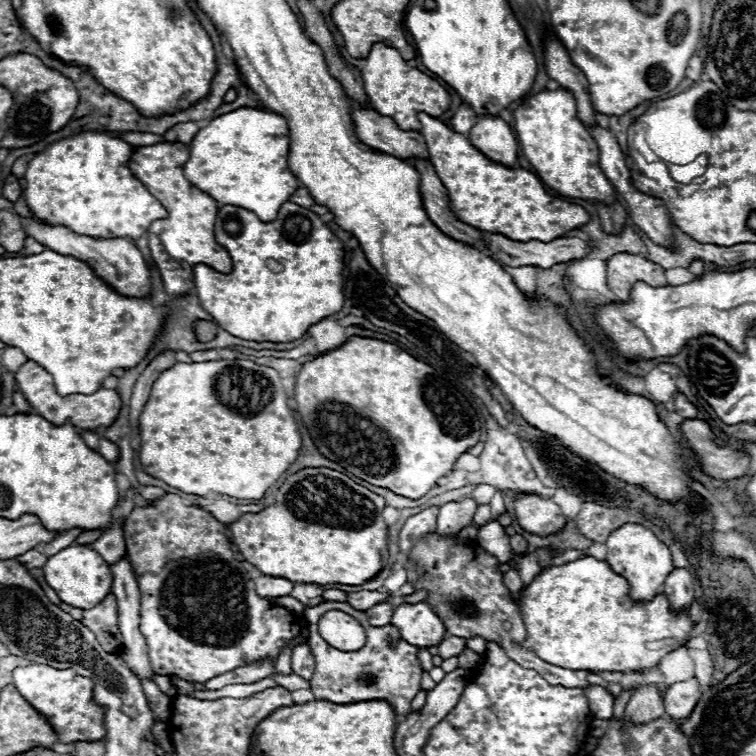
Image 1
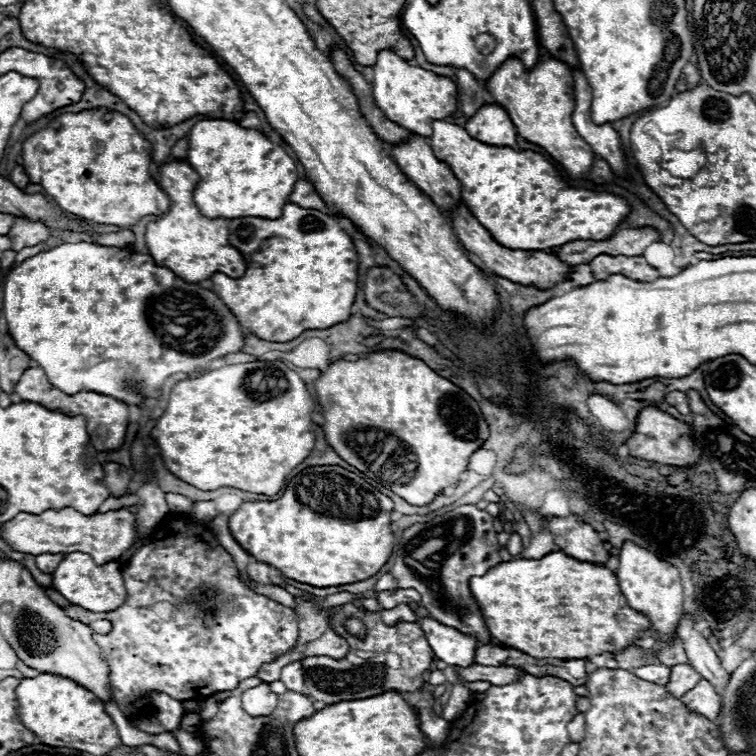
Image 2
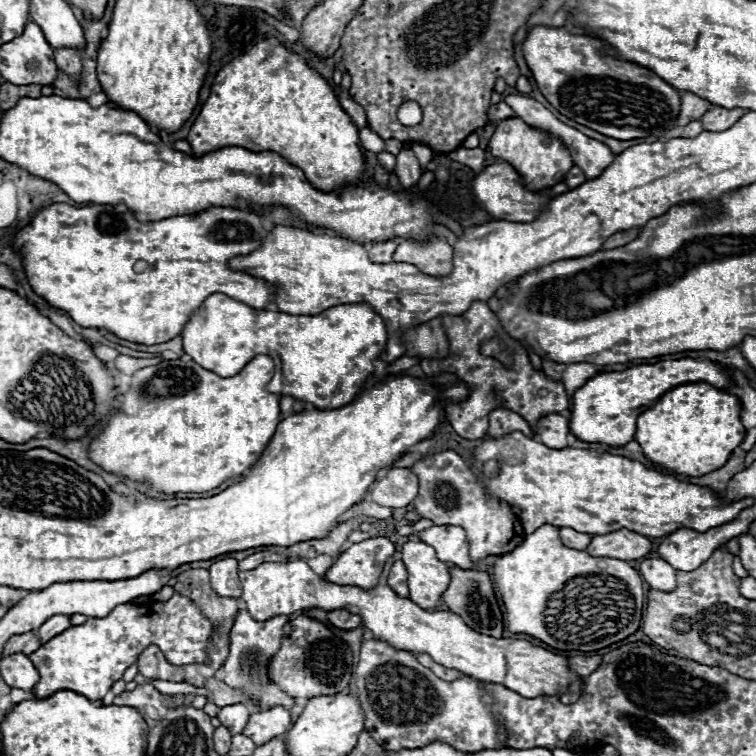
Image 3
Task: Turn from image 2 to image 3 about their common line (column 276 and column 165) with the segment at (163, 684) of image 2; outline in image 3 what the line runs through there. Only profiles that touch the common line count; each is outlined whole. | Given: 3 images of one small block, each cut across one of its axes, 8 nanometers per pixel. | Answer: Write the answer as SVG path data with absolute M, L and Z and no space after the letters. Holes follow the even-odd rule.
M174 594L168 602L160 602L160 606L122 604L104 618L90 618L86 624L70 626L30 654L28 658L40 672L40 680L32 692L38 700L50 698L58 690L74 690L92 702L102 700L110 686L122 680L124 670L134 664L138 654L150 644L160 646L174 666L206 662L210 630L210 620L200 614L194 602L180 594Z

